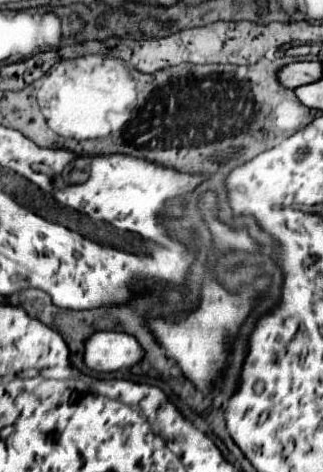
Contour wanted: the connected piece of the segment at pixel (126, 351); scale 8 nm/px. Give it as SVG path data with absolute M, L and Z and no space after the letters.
M97 331L85 341L83 363L91 371L119 371L135 365L143 357L137 339L117 331Z

